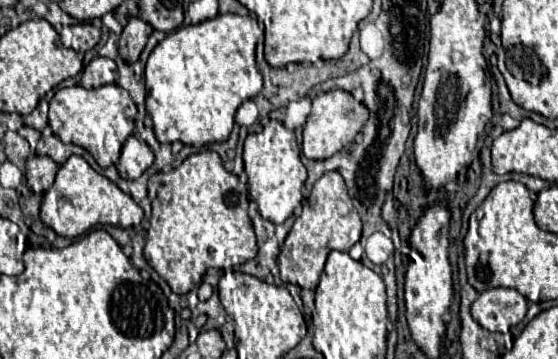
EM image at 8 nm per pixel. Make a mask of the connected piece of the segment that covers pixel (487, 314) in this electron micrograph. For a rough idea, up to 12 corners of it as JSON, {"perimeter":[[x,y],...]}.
{"perimeter":[[490,288],[472,304],[476,322],[508,332],[524,320],[528,300]]}

